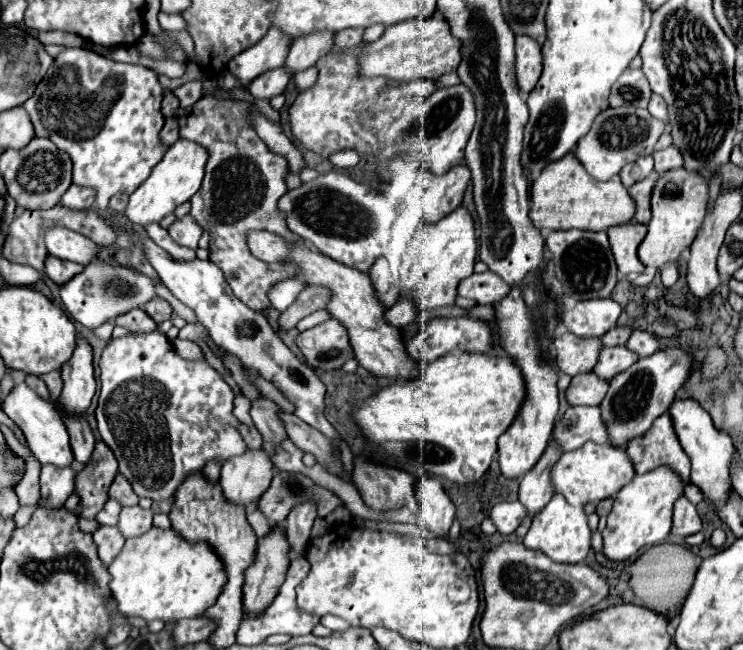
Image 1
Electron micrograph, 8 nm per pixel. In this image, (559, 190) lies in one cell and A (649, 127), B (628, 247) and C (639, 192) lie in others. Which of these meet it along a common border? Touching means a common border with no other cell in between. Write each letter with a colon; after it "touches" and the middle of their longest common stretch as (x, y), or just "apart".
A: touches (588, 172)
B: touches (620, 224)
C: touches (634, 201)

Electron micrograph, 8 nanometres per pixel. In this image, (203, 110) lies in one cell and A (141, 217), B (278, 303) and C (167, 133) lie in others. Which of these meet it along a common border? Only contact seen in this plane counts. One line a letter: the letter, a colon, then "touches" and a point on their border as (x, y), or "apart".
A: touches (204, 164)
B: touches (273, 286)
C: touches (177, 126)

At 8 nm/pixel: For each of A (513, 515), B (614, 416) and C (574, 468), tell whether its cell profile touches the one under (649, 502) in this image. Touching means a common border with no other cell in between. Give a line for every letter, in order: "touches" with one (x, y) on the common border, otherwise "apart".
A: apart
B: apart
C: touches (625, 485)

